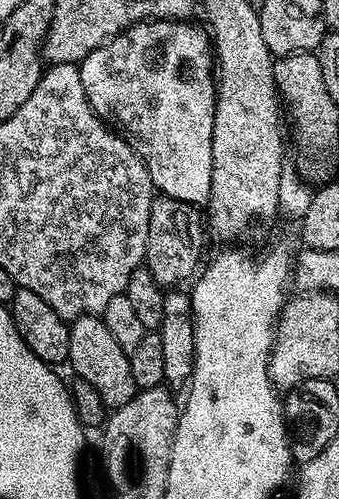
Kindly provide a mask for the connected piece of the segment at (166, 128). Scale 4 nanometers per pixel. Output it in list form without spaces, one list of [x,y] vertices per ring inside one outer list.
[[[152,19],[132,23],[115,39],[108,40],[100,45],[100,49],[88,53],[88,57],[77,64],[77,68],[84,93],[94,112],[117,124],[121,134],[136,145],[138,154],[146,162],[155,192],[185,203],[206,205],[210,202],[212,189],[216,59],[212,54],[211,36],[203,28],[202,32],[192,24],[193,22],[180,19]]]

